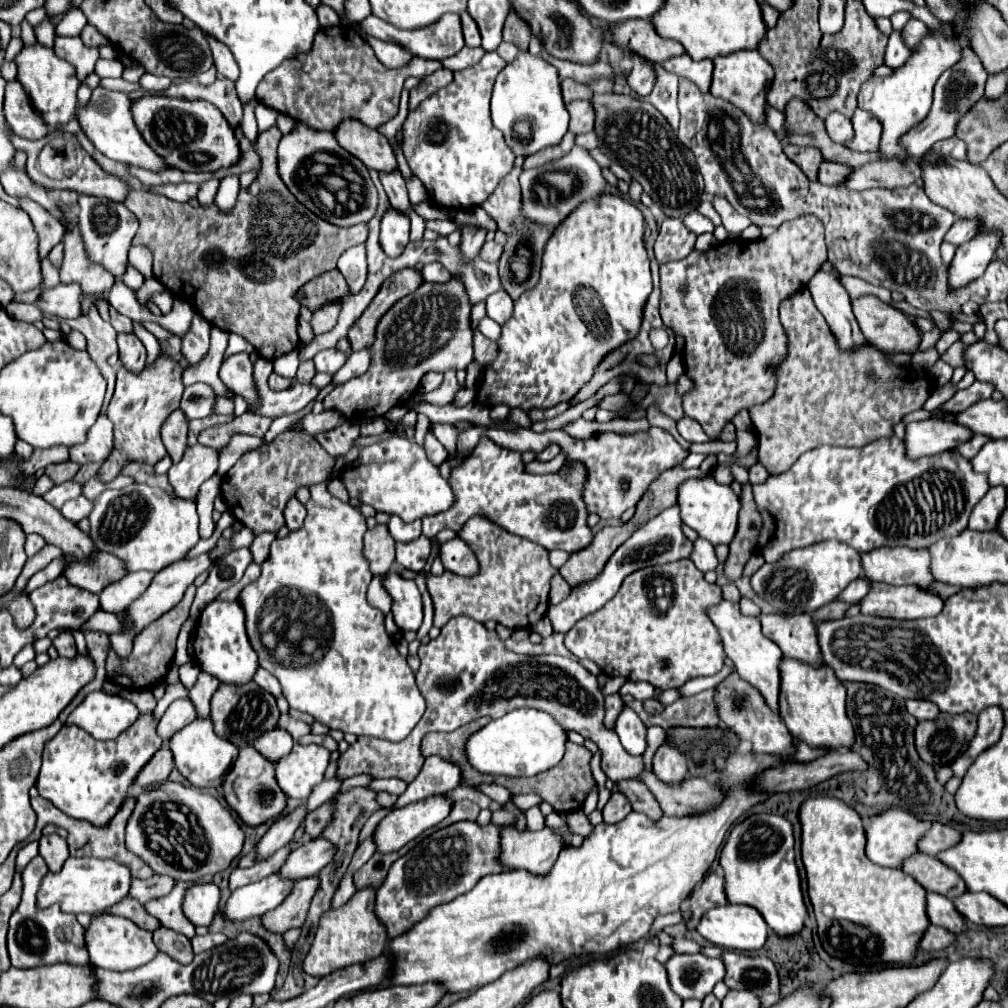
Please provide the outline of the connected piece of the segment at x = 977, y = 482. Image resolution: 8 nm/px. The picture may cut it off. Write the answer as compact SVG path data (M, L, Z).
M880 438L864 448L820 446L802 454L788 472L770 476L764 484L754 486L754 500L764 520L758 552L766 562L776 562L794 548L806 548L822 540L840 540L858 552L870 552L882 546L930 548L936 540L958 536L966 528L972 508L988 488L986 476L972 472L968 460L954 450L912 460L906 456L900 438Z

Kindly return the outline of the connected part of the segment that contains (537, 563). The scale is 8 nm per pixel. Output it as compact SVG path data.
M474 516L472 520L468 520L468 524L464 524L458 536L474 550L480 562L480 576L462 578L462 576L454 576L452 572L444 572L442 576L428 574L428 592L434 602L434 626L442 628L452 616L468 616L478 622L496 620L498 624L504 624L512 630L532 628L548 610L550 578L556 574L556 570L548 562L548 550L542 548L540 544L534 544L520 536L504 532L504 528L500 528L498 524L492 524L492 520L484 520L482 516Z

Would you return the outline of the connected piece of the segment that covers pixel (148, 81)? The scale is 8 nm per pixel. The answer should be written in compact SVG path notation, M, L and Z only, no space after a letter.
M144 74L140 78L140 86L148 92L162 92L172 84L172 80L168 80L166 76L152 76L152 74Z

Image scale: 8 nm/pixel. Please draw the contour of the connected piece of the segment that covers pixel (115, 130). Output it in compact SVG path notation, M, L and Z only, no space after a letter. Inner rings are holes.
M96 88L88 100L86 106L78 106L76 108L76 120L82 128L82 132L88 136L88 140L108 158L118 160L118 162L126 162L130 166L140 166L140 168L148 168L148 170L164 170L164 162L160 160L160 156L156 156L156 152L152 152L152 148L148 148L148 144L144 142L144 138L140 136L132 114L130 114L130 98L122 92L116 90L106 90L106 88Z

